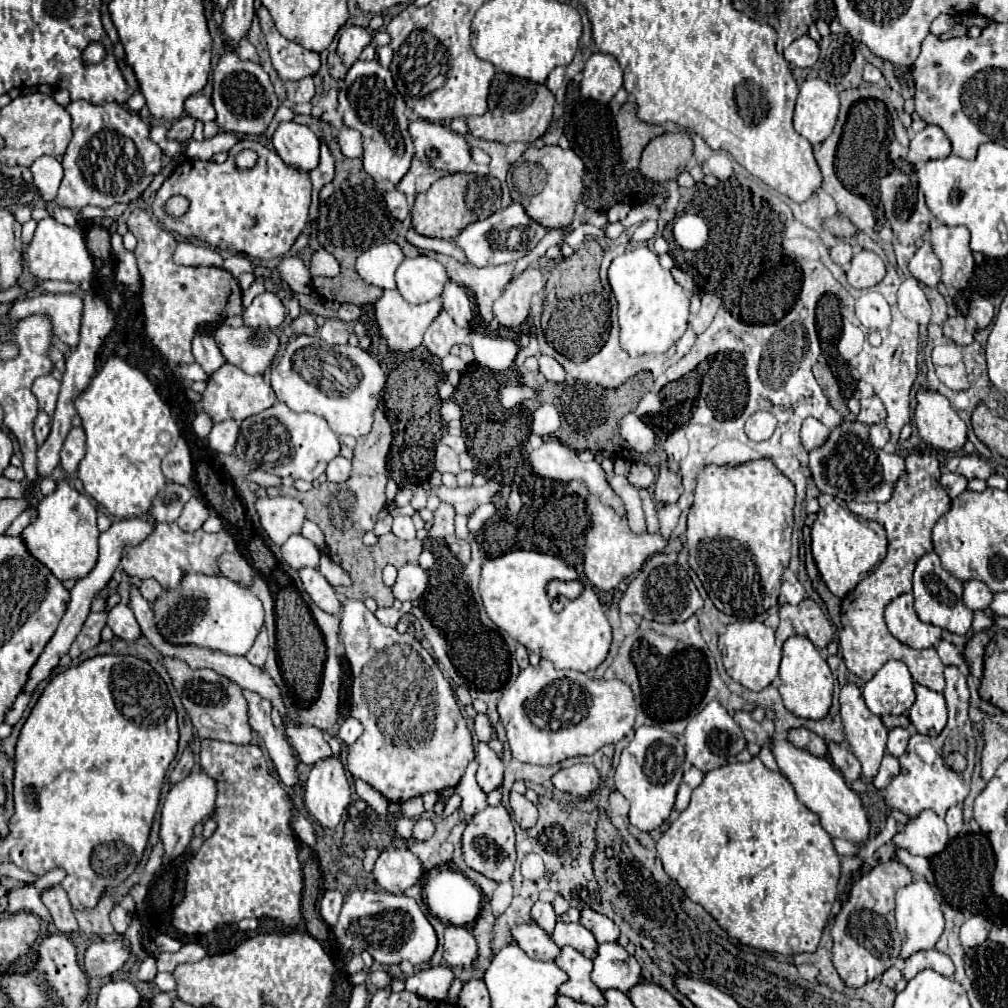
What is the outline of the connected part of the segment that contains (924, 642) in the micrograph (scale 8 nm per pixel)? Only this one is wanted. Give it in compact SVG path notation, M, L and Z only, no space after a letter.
M912 592L896 596L888 606L886 606L886 624L888 630L904 644L912 648L930 648L940 642L942 628L924 624L918 614L914 612L914 598Z

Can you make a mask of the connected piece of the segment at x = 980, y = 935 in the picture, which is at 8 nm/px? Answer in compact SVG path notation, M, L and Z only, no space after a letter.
M972 916L970 920L966 920L960 928L960 942L964 948L974 948L982 942L986 942L988 932L992 928L992 922L988 922L984 916Z

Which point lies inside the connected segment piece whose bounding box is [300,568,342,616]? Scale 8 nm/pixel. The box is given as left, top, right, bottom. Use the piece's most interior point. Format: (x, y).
(323, 595)

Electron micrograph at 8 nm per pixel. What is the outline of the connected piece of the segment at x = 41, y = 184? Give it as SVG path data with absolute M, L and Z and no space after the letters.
M40 156L32 162L30 166L32 176L34 176L34 184L38 188L38 192L42 194L44 200L54 200L58 186L62 182L62 166L56 158L52 156Z

